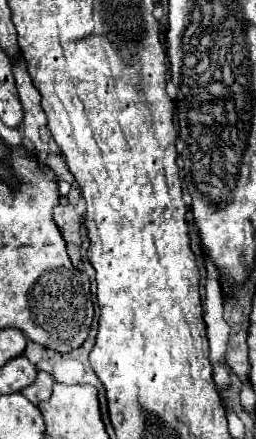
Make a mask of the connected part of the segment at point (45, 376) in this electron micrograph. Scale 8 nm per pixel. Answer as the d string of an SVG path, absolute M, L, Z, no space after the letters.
M39 371L35 383L31 383L29 387L25 387L21 393L23 393L29 401L33 401L35 405L39 405L41 401L47 401L47 399L51 397L51 387L53 387L53 383L55 383L55 381L53 381L53 377L51 377L49 373Z

